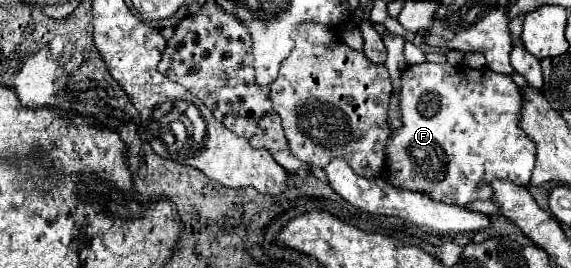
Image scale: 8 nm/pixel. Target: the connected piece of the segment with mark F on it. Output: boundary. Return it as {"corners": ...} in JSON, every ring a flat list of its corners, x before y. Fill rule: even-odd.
{"corners":[[413,64,409,66,403,74,401,74,401,90,399,90,399,114,401,114,401,128,395,128,389,132,389,140,385,144,385,170,383,170,383,178,395,186,395,188,403,188,403,190,413,190,419,194,425,194,427,198,433,198,437,202,445,202,445,204,457,204,457,206,469,206,475,200,493,200,493,188,491,182,493,180,509,180,517,186,527,186,531,172,533,172,533,164,535,164,535,154,537,154,537,146,533,144,533,140,521,130,519,122,521,122,521,90,519,86,513,82,511,76,507,74,497,74,493,70,489,70,489,66,483,66,479,70,469,68,465,64,459,66,451,66,451,64]]}

